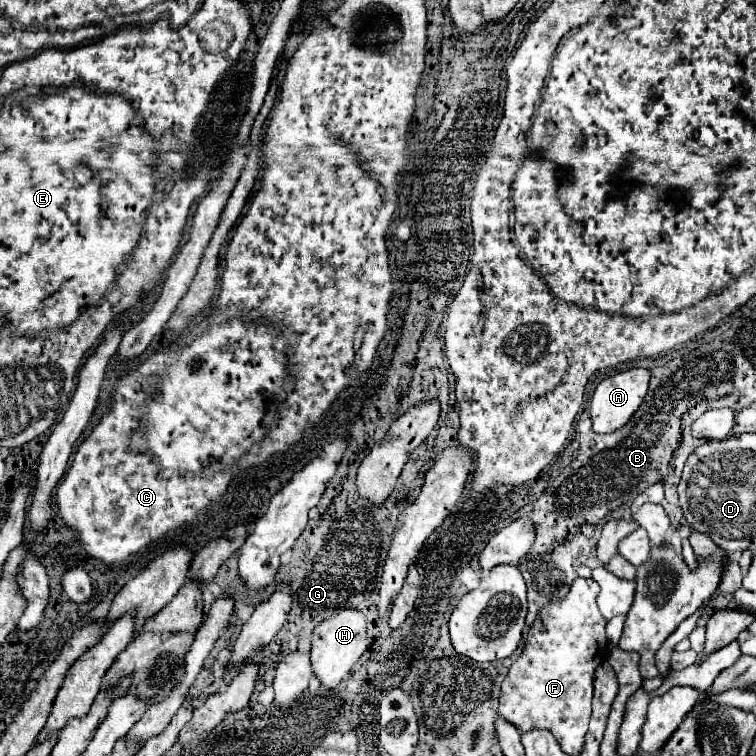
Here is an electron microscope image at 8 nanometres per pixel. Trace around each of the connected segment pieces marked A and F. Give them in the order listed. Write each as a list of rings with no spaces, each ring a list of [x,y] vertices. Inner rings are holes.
[[[643,367],[619,371],[615,375],[603,379],[597,385],[597,389],[593,393],[593,399],[591,399],[591,405],[589,405],[593,431],[595,433],[613,433],[613,431],[621,429],[633,417],[633,413],[639,409],[639,405],[643,403],[643,399],[647,395],[647,389],[649,389],[649,379],[651,379],[651,373]]]
[[[577,577],[561,603],[543,607],[529,631],[521,657],[511,665],[501,685],[499,715],[513,723],[521,735],[545,727],[551,731],[553,727],[553,737],[567,755],[579,755],[583,747],[591,717],[593,669],[597,667],[595,662],[602,662],[600,650],[608,643],[607,621],[595,603],[597,591],[599,587],[593,579]],[[593,645],[598,645],[596,653]]]

